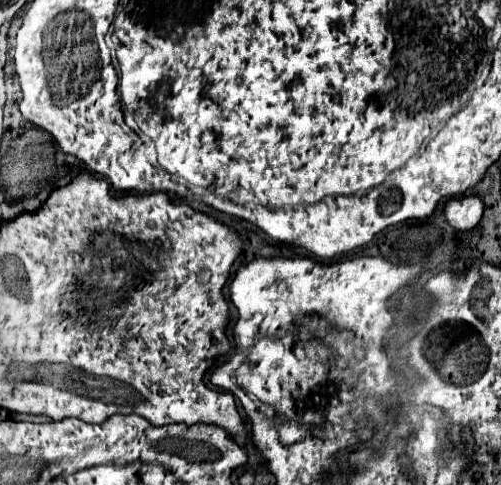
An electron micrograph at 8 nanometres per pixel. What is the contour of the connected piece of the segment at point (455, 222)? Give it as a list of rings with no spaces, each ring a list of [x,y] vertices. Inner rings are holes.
[[[459,195],[445,205],[445,217],[449,225],[459,231],[475,229],[485,213],[485,203],[477,195]]]

